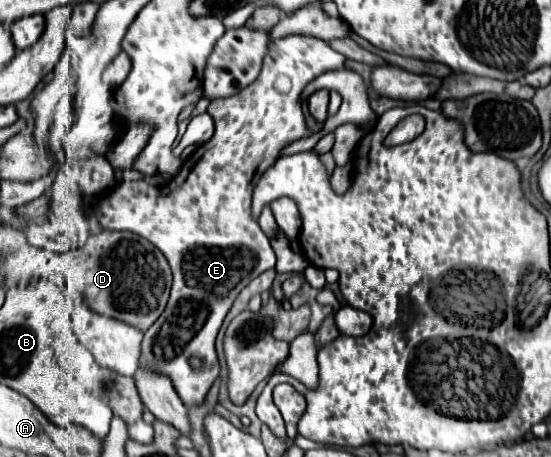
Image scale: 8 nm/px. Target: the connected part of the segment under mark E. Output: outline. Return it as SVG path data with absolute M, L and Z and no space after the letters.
M289 35L277 39L269 45L269 53L263 59L263 69L253 81L239 93L213 99L207 107L207 113L215 121L213 137L197 147L197 151L183 163L181 171L165 185L153 187L145 181L121 181L95 209L97 221L103 229L113 231L131 231L151 241L167 259L173 285L169 293L169 301L161 317L145 331L141 343L141 361L151 369L157 369L171 377L175 391L185 401L185 405L197 405L205 399L211 383L219 375L219 361L215 353L215 337L217 331L231 309L233 299L239 291L263 271L275 267L275 253L269 243L269 237L261 231L257 221L251 217L253 183L259 181L265 169L269 169L283 153L283 149L299 139L313 135L313 131L305 123L305 115L301 109L301 93L303 89L321 73L341 69L345 57L333 51L327 41L315 37Z

